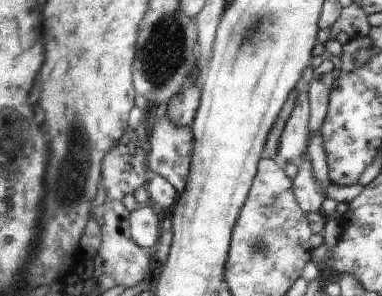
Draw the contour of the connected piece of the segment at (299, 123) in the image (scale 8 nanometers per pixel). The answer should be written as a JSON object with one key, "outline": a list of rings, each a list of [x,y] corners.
{"outline":[[[299,91],[295,107],[285,124],[277,151],[277,160],[283,163],[296,163],[306,154],[309,137],[309,96]]]}

